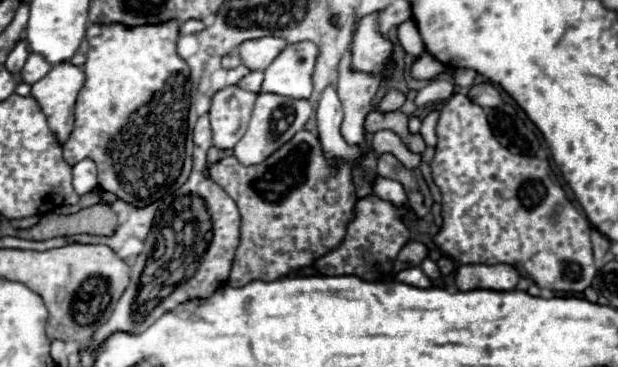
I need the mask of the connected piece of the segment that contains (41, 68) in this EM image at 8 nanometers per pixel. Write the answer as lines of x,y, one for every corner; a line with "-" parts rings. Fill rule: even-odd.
31,53
29,59
27,59
27,63
25,63
25,67
23,67
23,71
21,71
21,77
23,77
25,83
33,85
33,83
39,81
43,75
47,75
47,73
51,71
51,67
53,67
53,65
51,65
43,55

